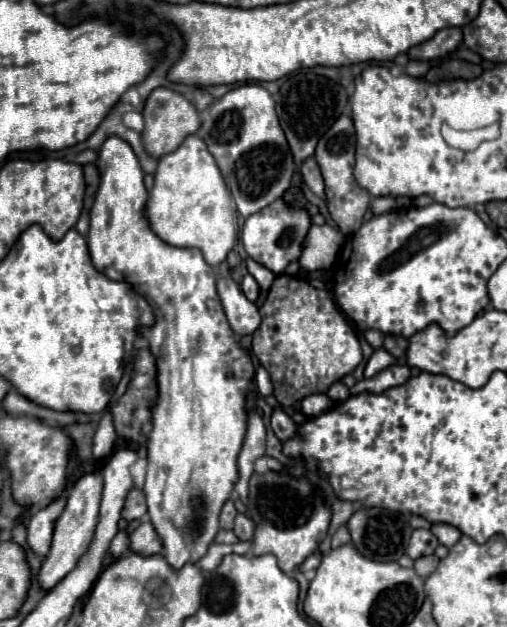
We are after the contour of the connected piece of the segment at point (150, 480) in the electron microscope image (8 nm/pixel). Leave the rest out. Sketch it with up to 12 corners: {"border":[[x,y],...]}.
{"border":[[99,148],[93,266],[155,312],[143,492],[163,558],[205,556],[255,374],[197,248]]}

